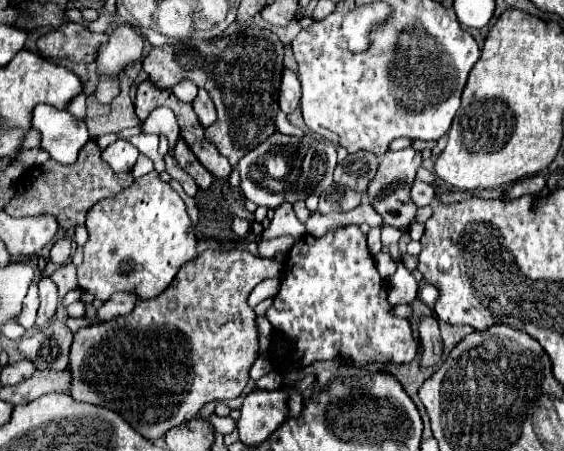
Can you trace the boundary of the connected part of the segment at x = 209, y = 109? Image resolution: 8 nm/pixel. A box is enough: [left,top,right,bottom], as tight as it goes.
[193,89,217,127]

